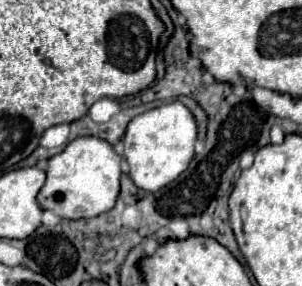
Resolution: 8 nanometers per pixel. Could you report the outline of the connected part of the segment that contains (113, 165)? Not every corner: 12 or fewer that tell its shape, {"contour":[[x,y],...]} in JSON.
{"contour":[[77,137],[47,161],[37,201],[97,217],[119,195],[121,157]]}

